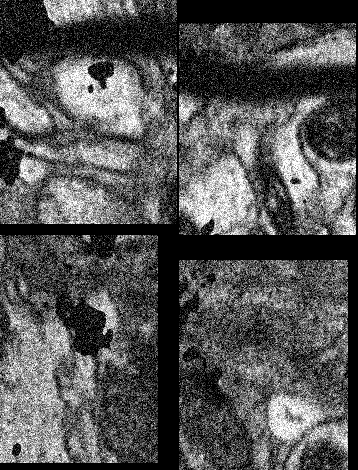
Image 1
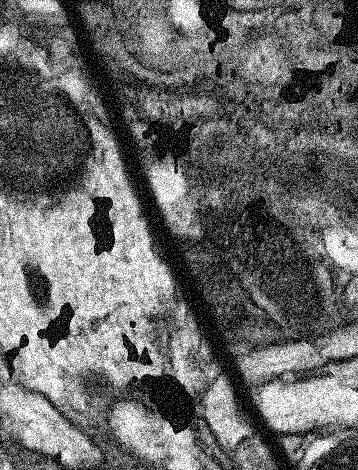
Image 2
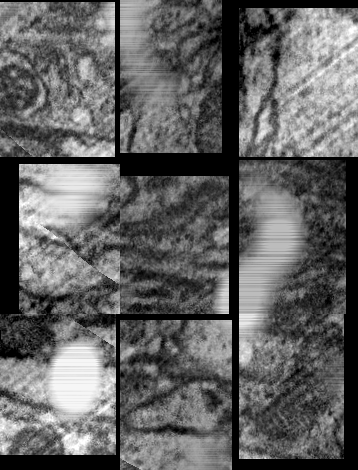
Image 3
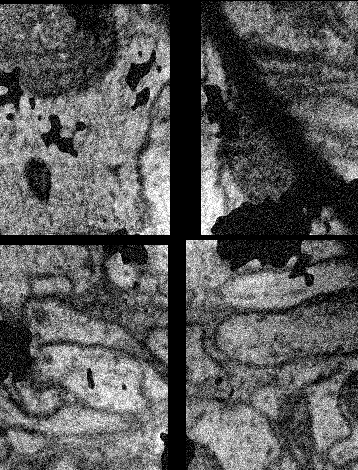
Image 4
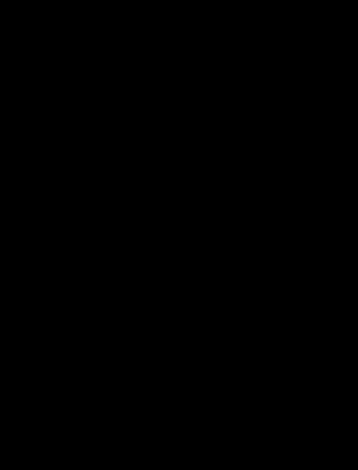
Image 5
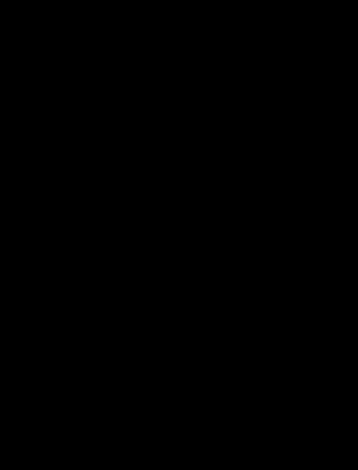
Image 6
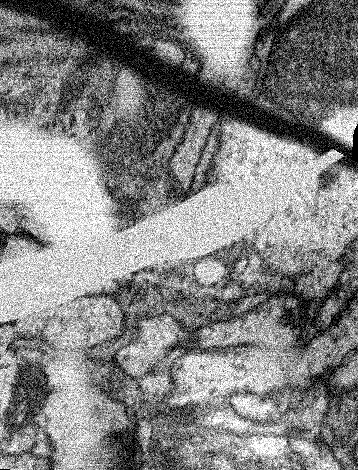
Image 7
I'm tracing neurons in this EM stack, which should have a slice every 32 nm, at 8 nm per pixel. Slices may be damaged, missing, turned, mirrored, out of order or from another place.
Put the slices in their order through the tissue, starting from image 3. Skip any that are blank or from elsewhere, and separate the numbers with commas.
3, 7, 4, 1, 2

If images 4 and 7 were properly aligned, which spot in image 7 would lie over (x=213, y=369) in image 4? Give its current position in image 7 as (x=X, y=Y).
(x=116, y=357)

